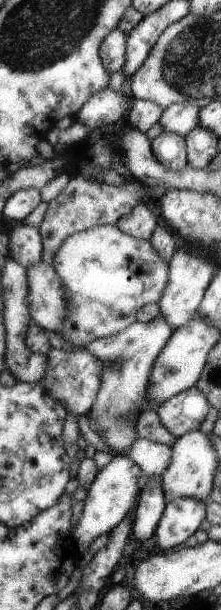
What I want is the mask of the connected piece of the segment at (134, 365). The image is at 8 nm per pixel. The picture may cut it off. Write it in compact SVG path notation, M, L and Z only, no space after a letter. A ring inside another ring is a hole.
M160 313L152 321L136 321L118 333L91 341L85 347L104 364L101 367L100 387L87 415L94 431L113 454L127 456L126 451L139 438L135 425L149 384L148 376L173 331Z

